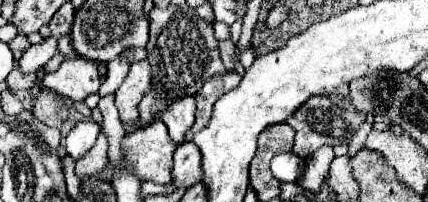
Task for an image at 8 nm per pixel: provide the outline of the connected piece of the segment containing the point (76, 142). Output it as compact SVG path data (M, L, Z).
M81 121L77 123L67 135L67 153L77 161L81 159L93 145L99 135L99 125L95 121Z

